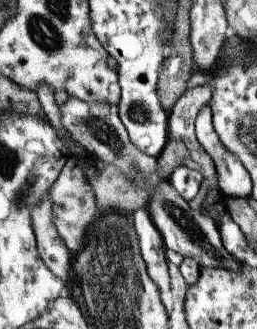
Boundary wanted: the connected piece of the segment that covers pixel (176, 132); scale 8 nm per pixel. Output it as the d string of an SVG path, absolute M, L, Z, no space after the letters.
M209 85L187 89L169 113L169 139L183 139L189 151L203 151L195 135L195 119L203 107L211 107L213 89Z

